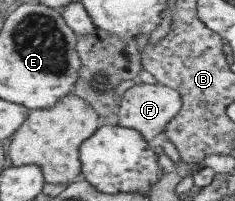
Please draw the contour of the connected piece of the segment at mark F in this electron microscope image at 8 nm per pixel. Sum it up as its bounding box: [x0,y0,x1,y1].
[118,83,183,140]

